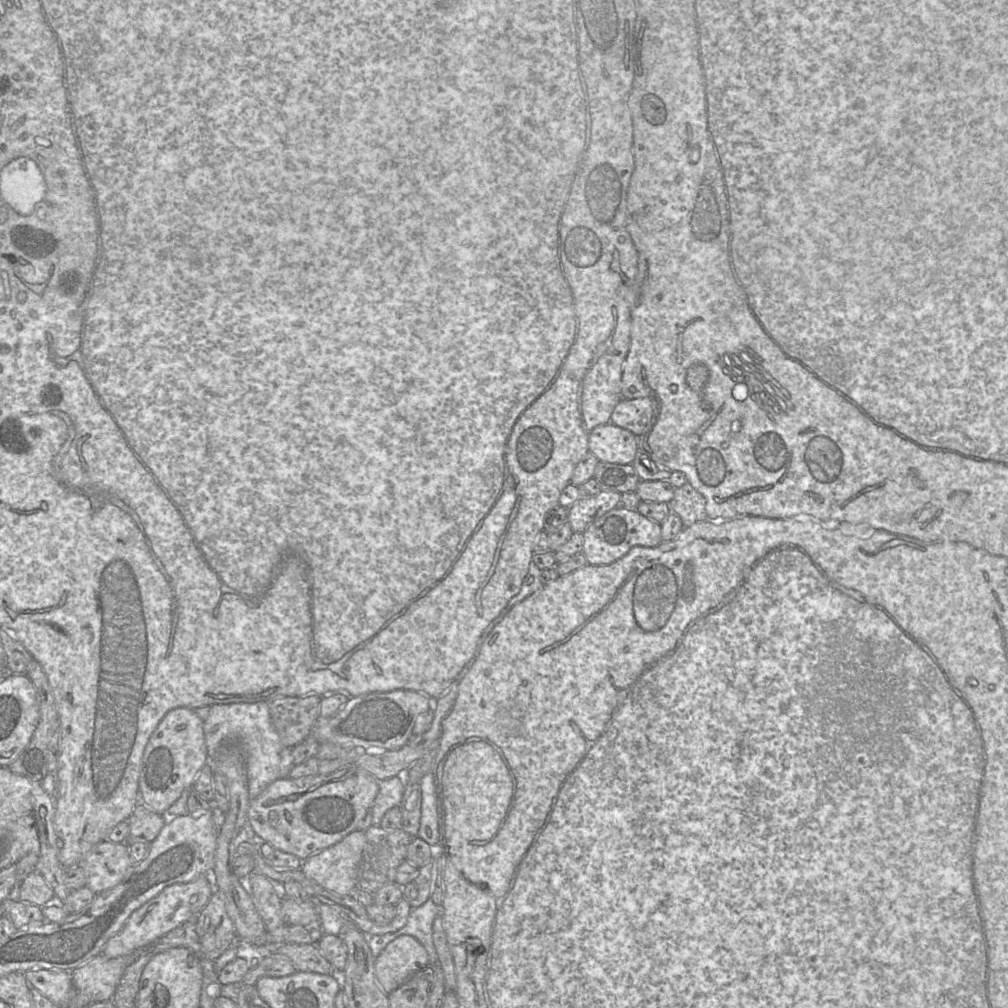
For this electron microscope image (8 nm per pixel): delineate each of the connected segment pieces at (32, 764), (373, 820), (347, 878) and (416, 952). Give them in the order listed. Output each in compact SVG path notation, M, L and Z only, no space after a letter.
M35 661L34 664L30 664L29 670L24 675L29 678L36 690L39 706L39 721L29 744L7 767L17 775L40 782L46 776L55 774L58 768L61 737L60 721L52 690L41 665Z
M403 776L378 780L379 791L366 818L367 825L379 825L387 811L400 806L404 791L405 779Z
M356 830L337 844L303 860L301 870L323 888L338 895L352 895L357 888L366 836Z
M401 935L376 957L375 975L380 987L389 994L430 964L425 947L416 938Z

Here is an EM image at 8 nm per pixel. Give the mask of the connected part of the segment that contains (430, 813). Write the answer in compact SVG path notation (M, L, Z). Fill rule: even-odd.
M431 773L419 780L421 791L421 818L417 837L432 847L439 839L438 806L434 778Z

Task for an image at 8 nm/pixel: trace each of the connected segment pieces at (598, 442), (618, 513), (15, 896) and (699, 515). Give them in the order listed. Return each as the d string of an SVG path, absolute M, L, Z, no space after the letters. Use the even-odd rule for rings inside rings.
M609 422L590 432L588 447L600 462L632 464L638 454L638 436Z
M618 506L604 513L583 533L583 554L587 565L608 565L624 557L633 547L655 547L662 542L661 523L648 519L637 510Z
M34 872L19 881L7 899L28 902L40 907L55 898L54 892L41 874Z
M689 483L675 488L668 504L671 512L680 517L684 527L708 519L705 498Z

